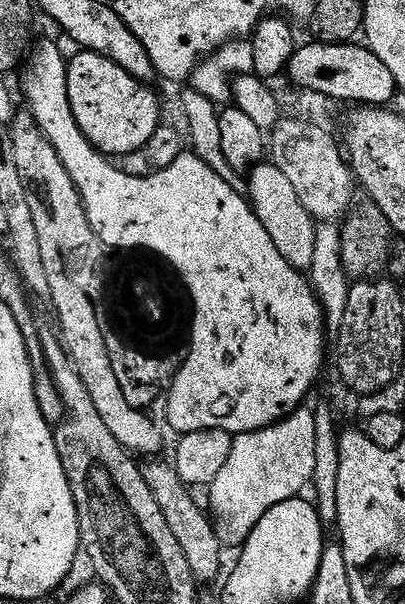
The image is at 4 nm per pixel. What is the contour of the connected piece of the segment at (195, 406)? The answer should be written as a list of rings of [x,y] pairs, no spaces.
[[[43,39],[39,44],[36,42],[30,48],[29,54],[25,59],[23,71],[23,95],[27,98],[25,103],[26,110],[30,111],[32,117],[37,121],[44,137],[57,149],[57,157],[61,157],[61,165],[73,179],[73,185],[77,185],[81,201],[85,205],[85,213],[89,217],[89,225],[93,225],[93,233],[103,243],[104,248],[123,247],[125,253],[125,271],[131,275],[139,275],[140,293],[135,301],[139,305],[147,305],[147,315],[141,317],[139,323],[133,323],[136,327],[137,335],[129,337],[119,337],[119,343],[133,351],[142,350],[144,341],[151,341],[147,346],[148,350],[157,357],[159,361],[175,361],[173,363],[173,375],[167,381],[167,389],[170,395],[167,398],[167,423],[175,430],[175,433],[186,433],[189,431],[200,431],[201,429],[221,429],[228,431],[231,436],[244,435],[250,431],[260,431],[263,427],[270,427],[272,423],[279,423],[282,419],[292,415],[294,411],[300,410],[304,406],[303,398],[315,387],[315,382],[319,379],[319,370],[323,367],[323,358],[328,358],[329,347],[327,351],[328,332],[324,326],[324,314],[322,305],[319,303],[315,290],[312,287],[311,280],[304,272],[295,271],[281,253],[277,253],[277,245],[269,241],[269,233],[265,233],[265,225],[255,215],[250,202],[242,194],[238,195],[229,184],[227,179],[219,175],[214,169],[194,153],[184,153],[169,165],[169,169],[164,171],[152,170],[149,177],[129,177],[129,173],[121,173],[109,161],[108,156],[102,151],[96,149],[89,140],[81,133],[77,125],[77,117],[73,117],[73,109],[69,105],[69,85],[67,84],[67,64],[69,62],[65,57],[61,57],[61,49],[56,40]]]

